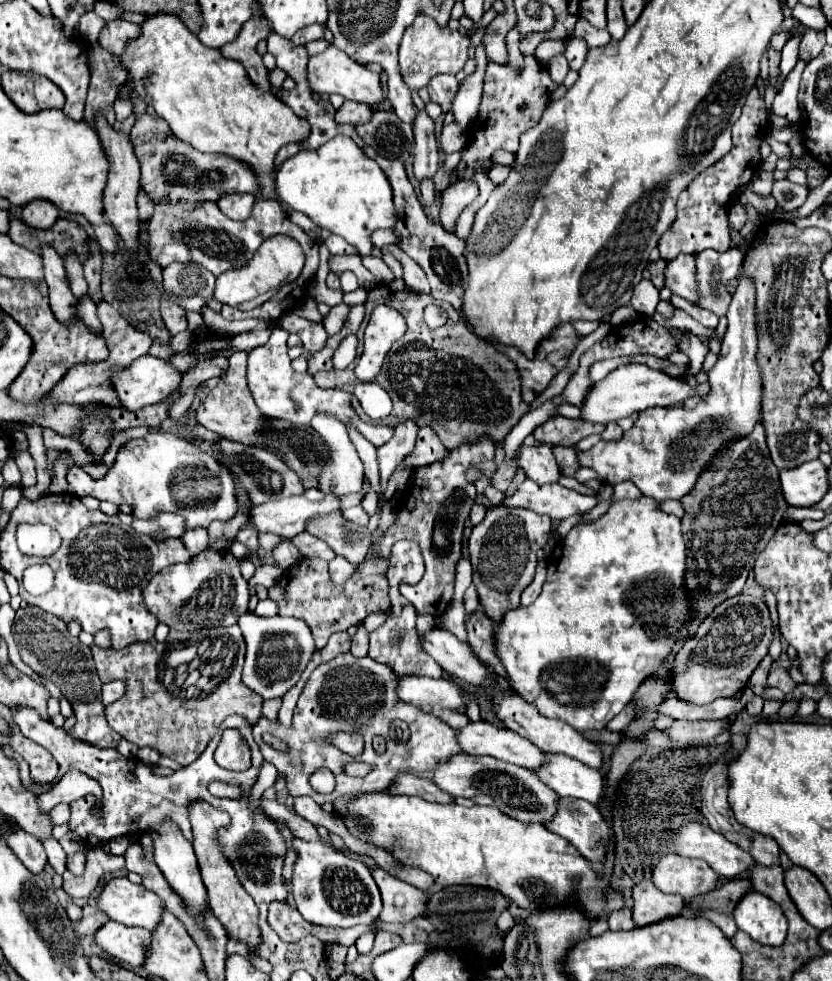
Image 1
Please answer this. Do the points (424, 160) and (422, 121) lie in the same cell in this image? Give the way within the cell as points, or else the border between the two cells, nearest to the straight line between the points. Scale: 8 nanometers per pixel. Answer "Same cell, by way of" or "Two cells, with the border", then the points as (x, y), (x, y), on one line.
Same cell, by way of (422, 141)

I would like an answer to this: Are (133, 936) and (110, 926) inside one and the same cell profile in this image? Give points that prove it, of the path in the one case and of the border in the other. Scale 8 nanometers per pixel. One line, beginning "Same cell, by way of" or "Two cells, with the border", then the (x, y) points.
Same cell, by way of (123, 931)

